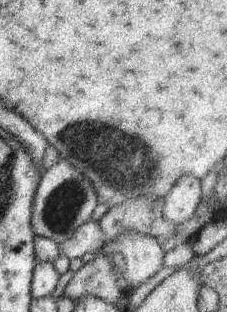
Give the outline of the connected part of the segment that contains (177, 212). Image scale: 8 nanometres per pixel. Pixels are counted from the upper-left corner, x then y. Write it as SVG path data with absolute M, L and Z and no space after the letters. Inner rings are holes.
M186 174L176 180L176 184L163 198L164 218L170 224L184 224L194 216L202 196L200 180L196 176Z

